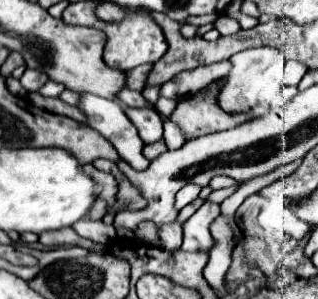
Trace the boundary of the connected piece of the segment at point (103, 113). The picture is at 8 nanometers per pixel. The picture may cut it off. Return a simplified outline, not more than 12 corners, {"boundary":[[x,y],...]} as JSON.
{"boundary":[[83,93],[77,107],[137,171],[143,155],[133,123],[117,101]]}

